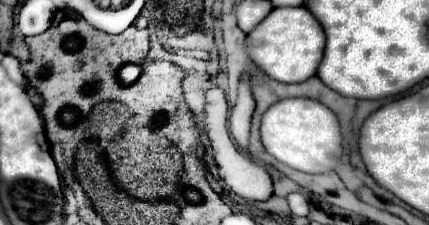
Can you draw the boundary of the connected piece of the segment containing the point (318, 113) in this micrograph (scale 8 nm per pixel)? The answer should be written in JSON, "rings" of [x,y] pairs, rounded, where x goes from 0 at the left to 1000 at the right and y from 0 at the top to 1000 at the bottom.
{"rings":[[[669,436],[641,453],[613,507],[608,631],[636,702],[716,773],[762,773],[786,747],[800,693],[800,596],[781,498],[725,436]]]}

